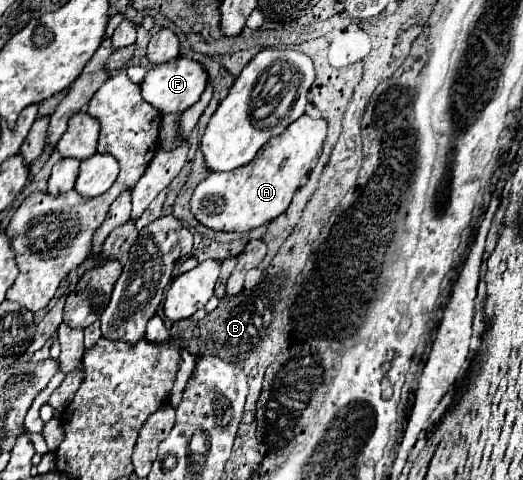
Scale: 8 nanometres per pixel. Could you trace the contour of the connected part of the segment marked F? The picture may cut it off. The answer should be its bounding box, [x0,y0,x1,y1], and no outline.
[141,57,207,115]

